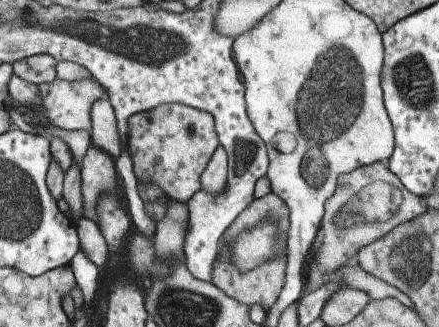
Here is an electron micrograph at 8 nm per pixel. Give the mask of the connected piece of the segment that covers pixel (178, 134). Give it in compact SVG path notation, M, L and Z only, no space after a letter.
M181 103L160 104L128 118L126 148L139 183L160 187L173 201L186 203L200 190L200 176L220 145L210 112Z

